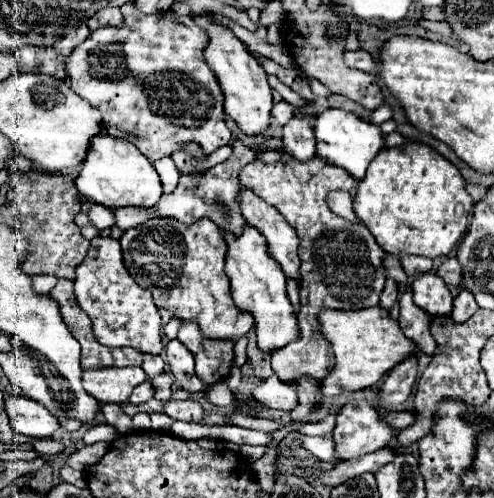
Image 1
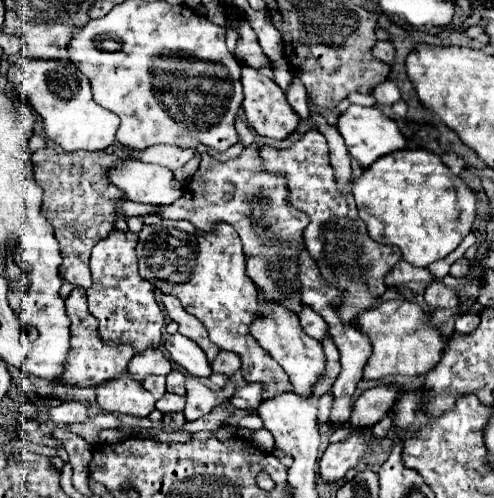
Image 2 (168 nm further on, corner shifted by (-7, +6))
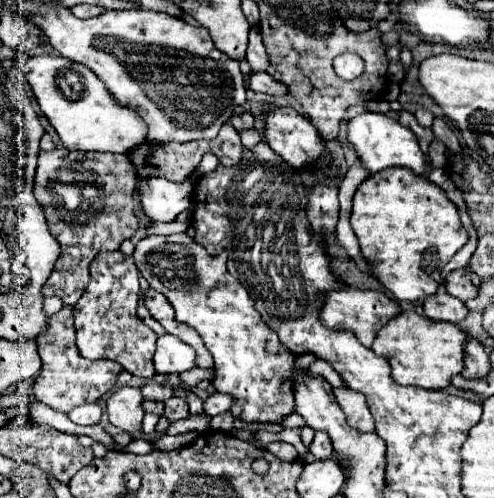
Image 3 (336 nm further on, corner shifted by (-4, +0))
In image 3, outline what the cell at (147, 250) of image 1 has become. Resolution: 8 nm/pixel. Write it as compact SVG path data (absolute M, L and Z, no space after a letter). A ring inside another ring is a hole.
M179 232L139 240L133 258L149 286L171 302L175 318L195 328L203 338L215 360L213 386L217 392L235 396L237 404L231 408L235 418L245 422L281 422L283 416L293 412L293 390L287 378L295 354L289 354L277 334L261 322L249 292L229 274L225 250L219 256L211 256L201 244Z

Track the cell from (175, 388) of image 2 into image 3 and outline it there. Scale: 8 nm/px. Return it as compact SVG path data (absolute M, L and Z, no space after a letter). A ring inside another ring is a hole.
M171 396L167 402L165 402L165 416L175 422L175 420L181 420L181 418L187 418L189 416L189 406L183 398L175 398Z

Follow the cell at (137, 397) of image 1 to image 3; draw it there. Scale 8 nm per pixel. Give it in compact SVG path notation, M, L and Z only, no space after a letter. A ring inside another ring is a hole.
M145 384L139 388L143 398L149 398L149 400L163 400L165 398L171 398L173 396L173 390L169 386L159 386L159 384Z

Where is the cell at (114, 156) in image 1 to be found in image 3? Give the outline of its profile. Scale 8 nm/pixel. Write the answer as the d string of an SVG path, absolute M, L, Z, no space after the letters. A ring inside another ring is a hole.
M139 178L137 196L143 212L155 222L171 222L177 214L191 206L193 184L169 182L165 178Z

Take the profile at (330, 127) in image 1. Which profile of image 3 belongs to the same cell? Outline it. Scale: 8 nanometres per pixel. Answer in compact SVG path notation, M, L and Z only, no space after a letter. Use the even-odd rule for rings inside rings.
M363 112L355 116L353 120L347 122L347 140L355 148L361 164L371 174L391 166L401 166L401 168L413 170L415 174L425 174L425 156L417 144L415 134L389 116L375 114L375 112Z

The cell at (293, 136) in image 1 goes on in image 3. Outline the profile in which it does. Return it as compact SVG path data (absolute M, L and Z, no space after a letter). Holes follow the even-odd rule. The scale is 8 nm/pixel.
M253 72L249 76L249 88L253 92L269 94L269 96L275 96L275 98L289 96L289 90L287 90L287 86L283 82L277 82L275 78L271 78L269 74L263 74L263 72Z

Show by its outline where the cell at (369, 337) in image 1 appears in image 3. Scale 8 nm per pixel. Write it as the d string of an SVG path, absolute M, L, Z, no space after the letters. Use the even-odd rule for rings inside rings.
M407 310L397 314L387 322L385 328L379 330L373 352L379 356L387 356L391 364L391 376L397 384L419 386L425 390L437 390L449 386L449 380L463 370L463 346L467 342L467 334L463 334L453 322L429 320L415 310Z

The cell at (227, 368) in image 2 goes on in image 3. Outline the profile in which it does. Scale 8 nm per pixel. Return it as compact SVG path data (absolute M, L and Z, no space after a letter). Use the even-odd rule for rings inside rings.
M195 368L195 370L189 370L189 372L185 372L185 374L179 374L179 378L181 378L181 382L187 386L187 388L193 388L195 384L199 384L201 380L211 380L213 378L213 374L215 374L215 370L213 368Z

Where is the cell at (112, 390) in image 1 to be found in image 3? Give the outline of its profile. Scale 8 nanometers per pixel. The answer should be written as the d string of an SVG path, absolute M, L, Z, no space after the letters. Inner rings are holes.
M129 386L117 388L107 400L109 422L129 434L141 432L141 422L145 416L141 400L143 396L139 388L129 388Z

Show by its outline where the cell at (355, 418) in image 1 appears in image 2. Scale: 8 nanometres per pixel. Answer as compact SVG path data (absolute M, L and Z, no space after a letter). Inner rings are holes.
M352 432L342 444L330 444L320 458L320 476L324 482L338 482L350 468L358 466L360 456L366 450L364 434Z

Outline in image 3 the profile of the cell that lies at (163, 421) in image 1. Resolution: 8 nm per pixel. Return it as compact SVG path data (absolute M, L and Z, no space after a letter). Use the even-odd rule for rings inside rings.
M201 412L201 414L190 415L185 420L179 420L179 422L173 422L169 424L167 428L167 434L171 436L177 436L177 434L185 434L185 432L205 432L209 428L209 422L211 422L211 416L207 412Z

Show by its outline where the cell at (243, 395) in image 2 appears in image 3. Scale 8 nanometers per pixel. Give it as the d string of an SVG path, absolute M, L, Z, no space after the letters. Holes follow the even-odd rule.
M213 394L213 396L209 396L209 398L205 400L203 408L205 408L207 414L217 416L217 414L229 412L231 406L233 406L233 402L235 402L235 398L229 396L229 394Z

